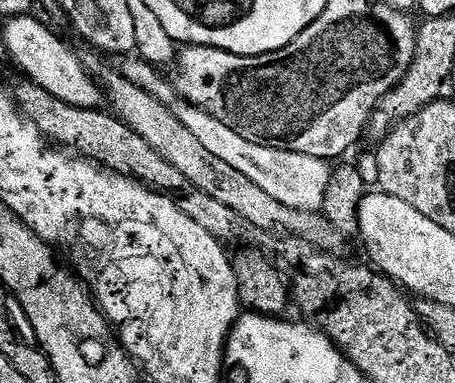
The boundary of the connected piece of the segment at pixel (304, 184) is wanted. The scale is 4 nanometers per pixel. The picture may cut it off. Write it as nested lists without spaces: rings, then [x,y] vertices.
[[[184,101],[172,104],[171,110],[175,117],[179,117],[179,121],[183,121],[183,125],[187,125],[190,133],[195,133],[195,137],[199,137],[199,142],[213,156],[220,157],[226,165],[232,165],[234,169],[239,169],[239,173],[244,173],[249,180],[255,181],[255,185],[259,185],[259,189],[263,189],[267,197],[275,197],[275,201],[291,209],[321,211],[331,178],[331,167],[326,160],[307,157],[303,153],[271,149],[267,145],[255,145],[255,141],[247,141],[247,137],[239,137],[239,133],[235,133],[231,125],[223,125],[223,121],[219,121],[211,113],[192,107],[190,103]]]

